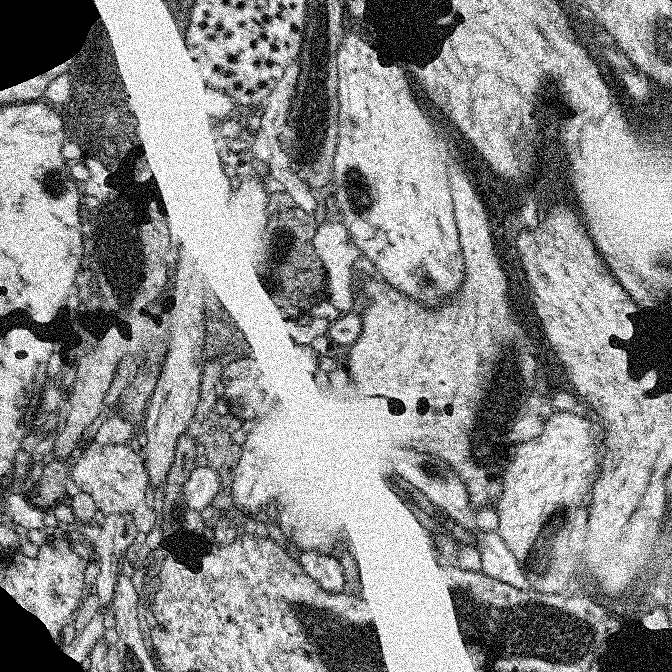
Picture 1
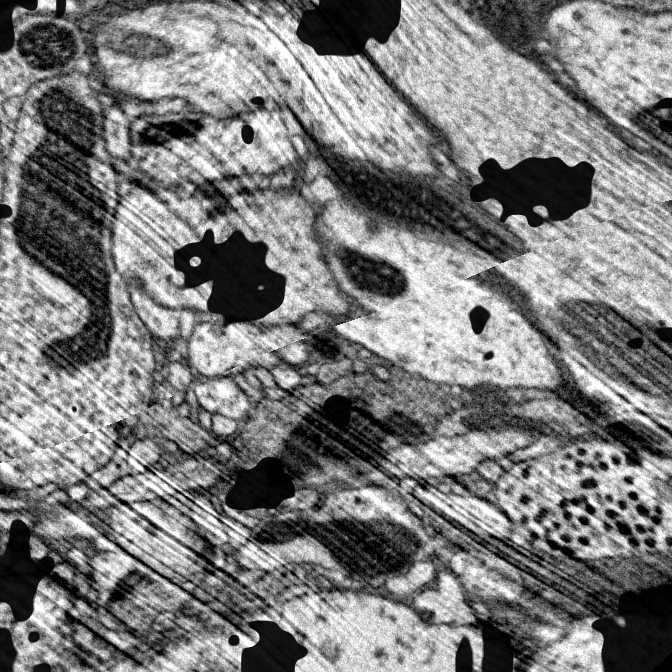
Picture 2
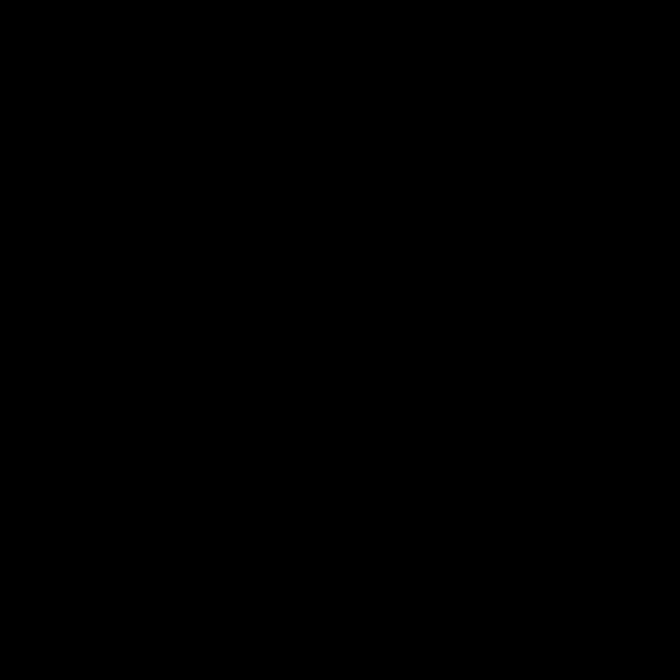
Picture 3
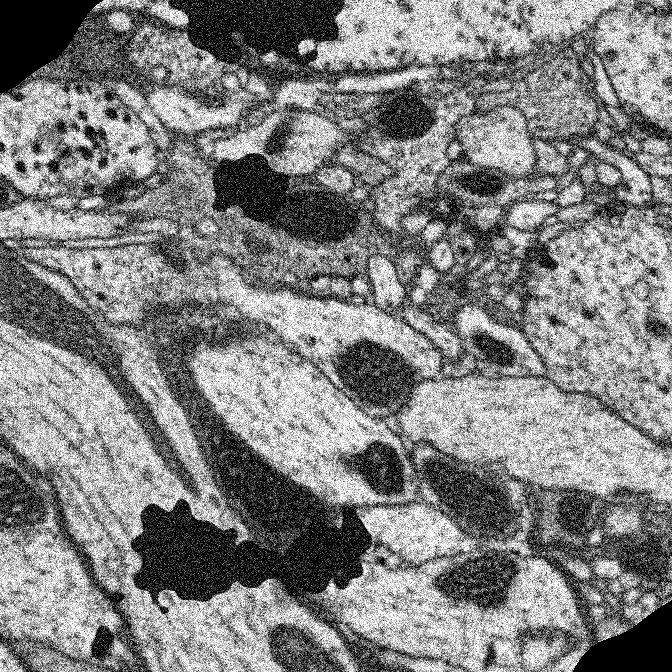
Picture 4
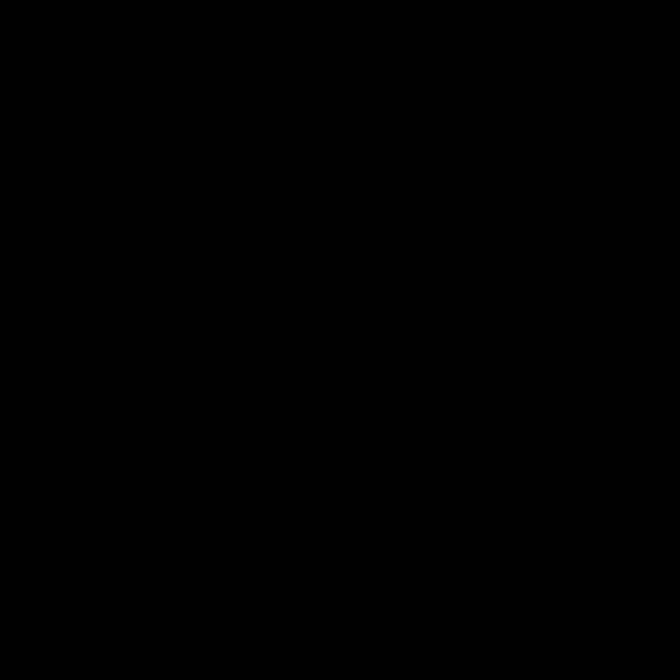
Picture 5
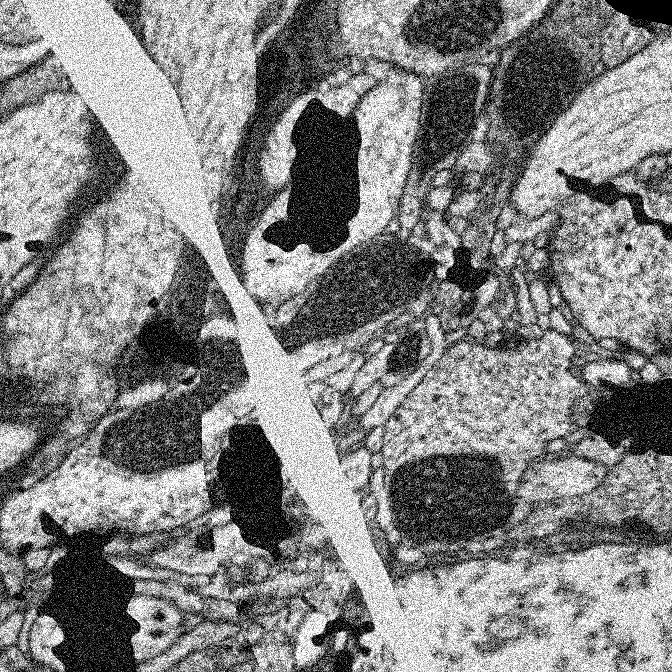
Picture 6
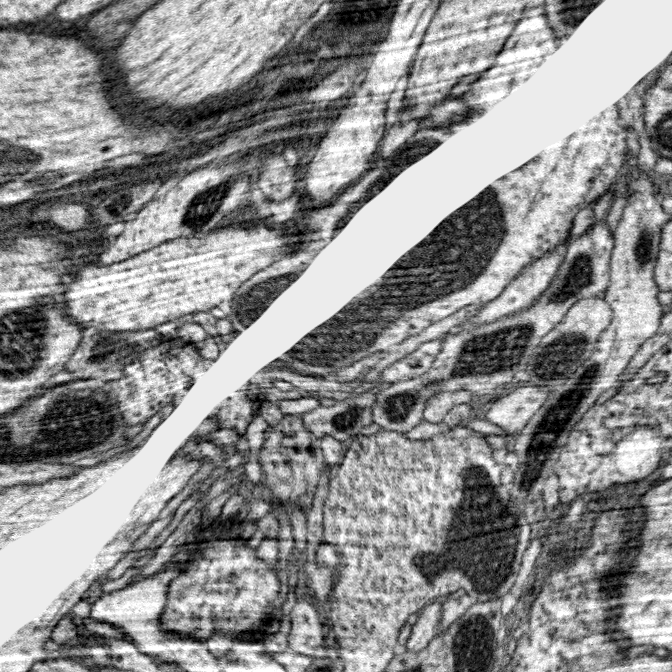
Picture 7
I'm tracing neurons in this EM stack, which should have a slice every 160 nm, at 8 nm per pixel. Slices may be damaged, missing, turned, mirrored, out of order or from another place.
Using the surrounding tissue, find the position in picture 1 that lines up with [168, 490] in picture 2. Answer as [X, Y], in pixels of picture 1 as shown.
[152, 465]

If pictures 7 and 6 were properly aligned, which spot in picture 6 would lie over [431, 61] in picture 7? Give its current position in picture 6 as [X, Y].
[37, 425]

